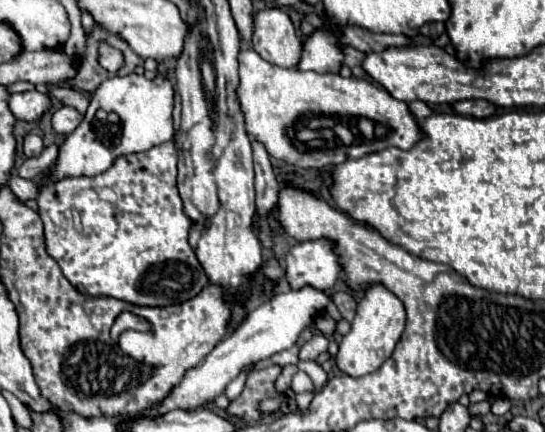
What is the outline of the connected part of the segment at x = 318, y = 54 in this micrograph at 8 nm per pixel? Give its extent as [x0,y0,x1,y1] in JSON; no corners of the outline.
[297,30,343,72]

